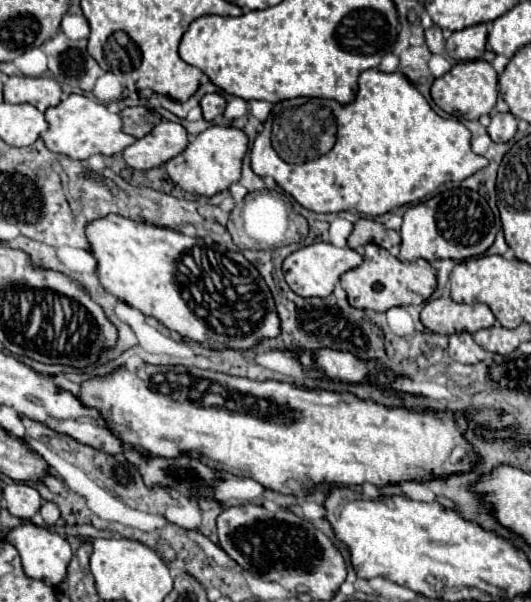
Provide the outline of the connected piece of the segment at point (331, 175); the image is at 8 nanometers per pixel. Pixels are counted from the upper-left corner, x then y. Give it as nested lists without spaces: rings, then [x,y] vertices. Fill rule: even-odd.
[[[367,69],[359,75],[359,91],[357,99],[349,105],[341,105],[337,101],[325,101],[337,119],[337,143],[327,153],[315,161],[307,161],[303,165],[285,163],[271,147],[271,127],[269,121],[265,129],[257,135],[251,149],[251,169],[259,177],[273,177],[277,185],[293,195],[293,199],[315,213],[339,213],[339,211],[357,211],[371,217],[389,213],[393,207],[417,203],[423,197],[434,193],[435,189],[447,181],[463,181],[485,163],[485,157],[475,155],[471,151],[471,131],[457,119],[439,117],[425,97],[405,79],[401,73],[383,73],[377,69]]]

